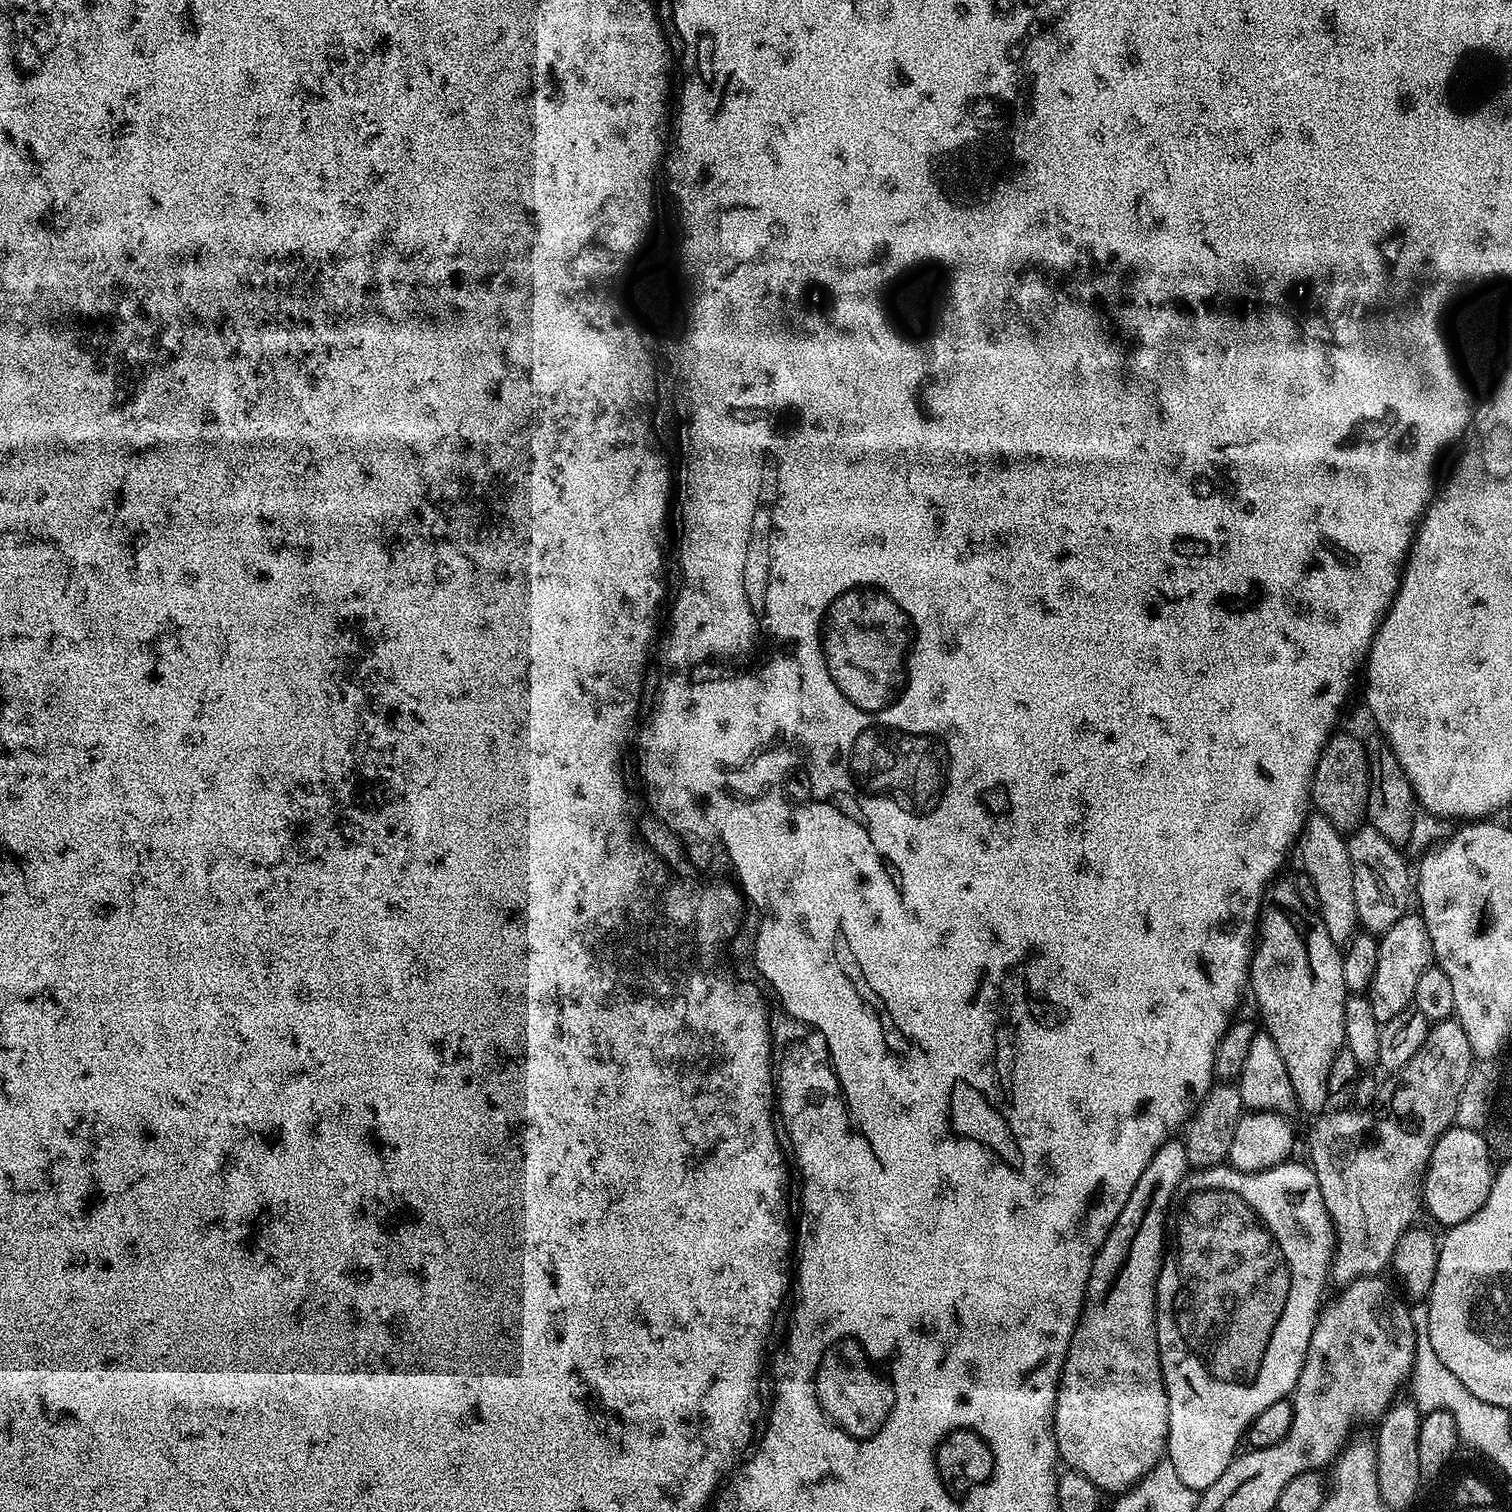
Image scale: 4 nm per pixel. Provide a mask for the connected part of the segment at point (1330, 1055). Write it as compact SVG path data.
M1277 879L1269 887L1264 907L1260 909L1258 945L1250 969L1250 992L1256 995L1262 1024L1264 1019L1263 1027L1274 1038L1278 1054L1282 1054L1282 1062L1286 1062L1286 1074L1290 1074L1290 1086L1296 1095L1298 1108L1320 1114L1329 1107L1330 1068L1334 1066L1336 1055L1345 1047L1344 1019L1350 989L1344 981L1344 956L1330 938L1330 930L1326 930L1320 915L1306 907L1296 894L1295 883L1284 879Z

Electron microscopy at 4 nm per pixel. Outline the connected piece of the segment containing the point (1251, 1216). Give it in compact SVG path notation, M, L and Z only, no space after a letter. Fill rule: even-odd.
M1285 1162L1261 1172L1240 1172L1231 1166L1189 1171L1180 1181L1179 1203L1170 1212L1171 1228L1166 1236L1164 1263L1160 1265L1160 1277L1156 1283L1156 1337L1160 1351L1160 1369L1164 1375L1170 1410L1166 1459L1172 1463L1184 1485L1197 1494L1218 1482L1218 1478L1222 1478L1226 1466L1230 1466L1230 1462L1237 1455L1241 1447L1239 1444L1245 1439L1254 1418L1258 1418L1268 1406L1274 1406L1274 1402L1291 1397L1295 1392L1308 1353L1308 1343L1322 1311L1320 1295L1324 1292L1324 1283L1327 1285L1330 1280L1332 1254L1336 1250L1336 1231L1332 1229L1332 1219L1329 1218L1322 1202L1322 1190L1311 1167L1307 1163L1292 1163ZM1216 1187L1224 1191L1220 1196L1221 1204L1216 1204Z

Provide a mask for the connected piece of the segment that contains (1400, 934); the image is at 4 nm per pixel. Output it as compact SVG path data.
M1419 914L1404 915L1391 930L1379 937L1378 947L1380 953L1370 985L1370 1001L1377 1019L1387 1022L1398 1014L1409 1011L1416 999L1418 980L1433 963L1432 943L1424 917Z

